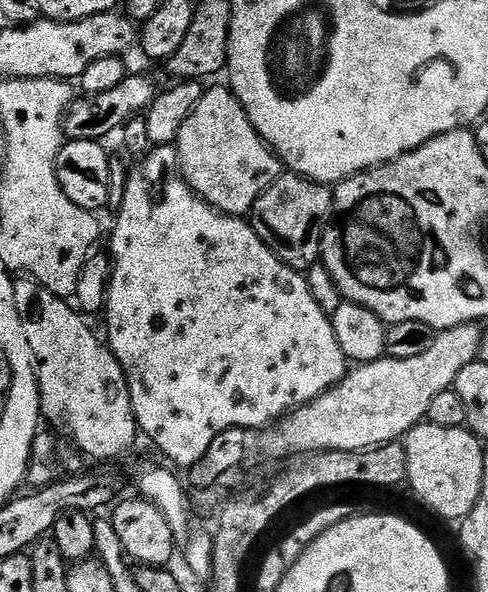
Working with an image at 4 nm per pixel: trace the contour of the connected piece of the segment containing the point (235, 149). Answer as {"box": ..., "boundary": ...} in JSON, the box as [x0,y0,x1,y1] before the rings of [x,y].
{"box":[174,87,282,218],"boundary":[[[223,87],[205,91],[190,118],[182,122],[174,147],[184,181],[211,208],[244,218],[251,213],[257,198],[282,175],[282,165],[258,130],[254,130],[250,118],[246,118],[246,110],[231,87]]]}

